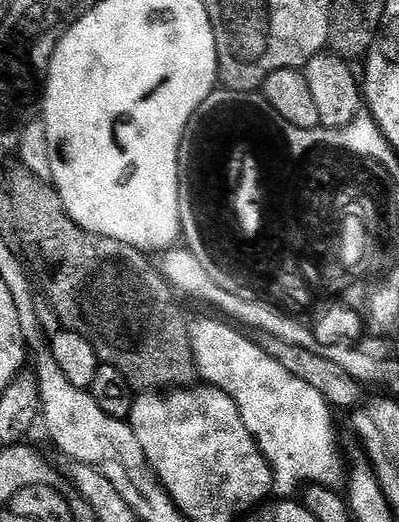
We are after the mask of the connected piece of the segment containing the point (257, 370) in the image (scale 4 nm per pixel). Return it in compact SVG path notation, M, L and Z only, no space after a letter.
M198 319L189 324L194 366L209 386L219 387L234 399L248 433L252 433L274 475L273 494L294 497L303 485L333 488L341 479L343 482L344 467L342 471L338 439L334 436L335 412L330 404L308 381L300 381L300 377L288 373L249 334L218 319Z

